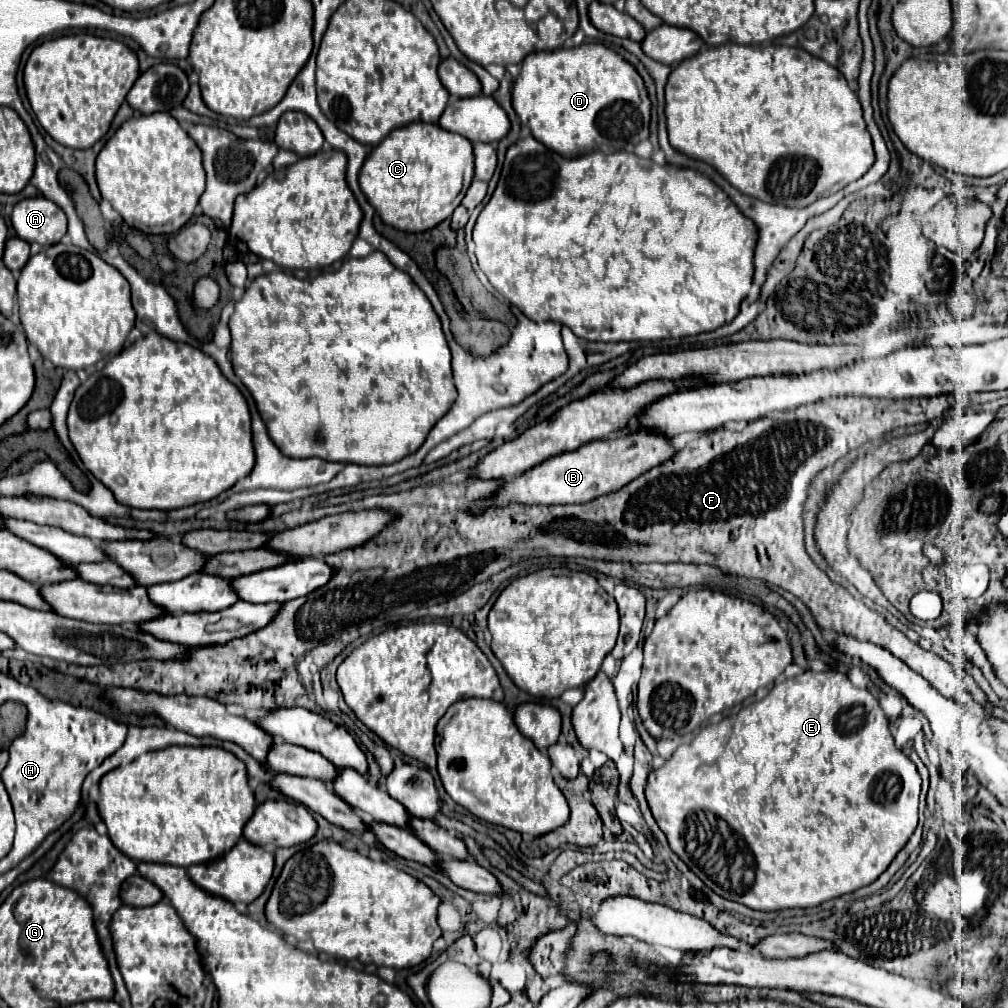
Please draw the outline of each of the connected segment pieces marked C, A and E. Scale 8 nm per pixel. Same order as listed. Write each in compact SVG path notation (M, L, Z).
M415 122L393 130L381 144L377 144L365 158L359 170L359 186L369 204L377 210L381 220L403 232L425 232L449 218L461 204L465 190L473 180L473 146L461 134L449 134L437 124Z
M25 198L13 206L11 226L25 242L53 246L67 234L65 212L47 198Z
M807 670L795 678L775 684L763 700L741 708L735 716L733 714L725 716L719 724L705 726L689 744L681 744L661 768L655 768L649 774L645 786L645 798L657 826L665 832L671 850L713 892L717 892L725 900L745 904L753 910L771 912L785 908L813 908L827 900L855 892L877 880L879 874L887 870L895 854L907 844L907 840L917 828L919 790L921 790L921 776L915 764L909 760L909 756L895 746L895 740L889 732L889 720L885 718L879 700L869 690L853 686L847 674L843 672Z

